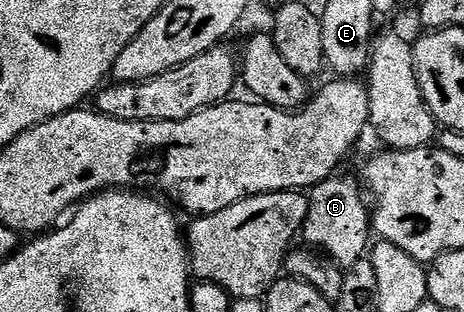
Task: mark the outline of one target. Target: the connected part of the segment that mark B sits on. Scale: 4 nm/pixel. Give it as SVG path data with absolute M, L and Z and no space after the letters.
M332 176L309 190L307 217L302 228L302 237L309 242L307 243L309 246L323 251L337 266L346 269L367 254L372 239L372 230L371 210L367 200L362 199L359 182L342 176Z

